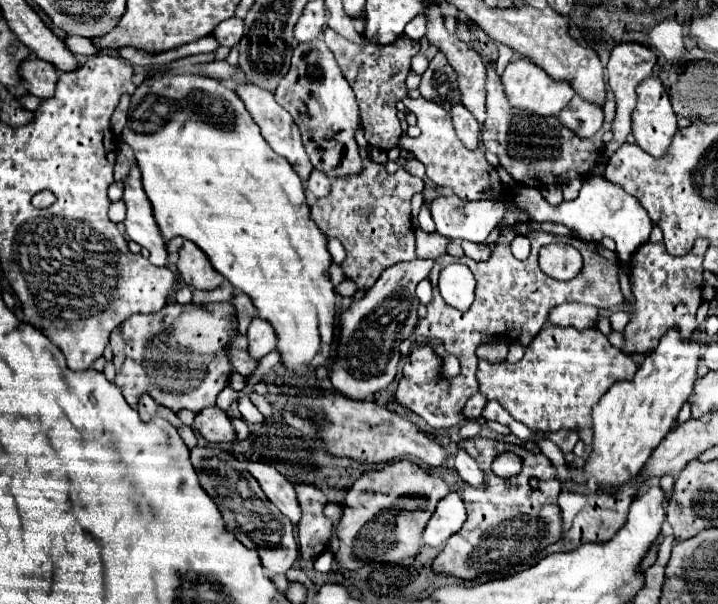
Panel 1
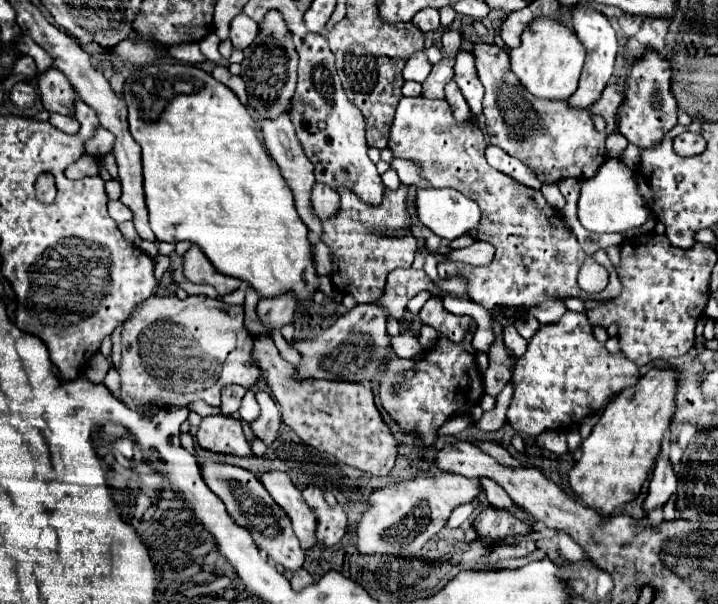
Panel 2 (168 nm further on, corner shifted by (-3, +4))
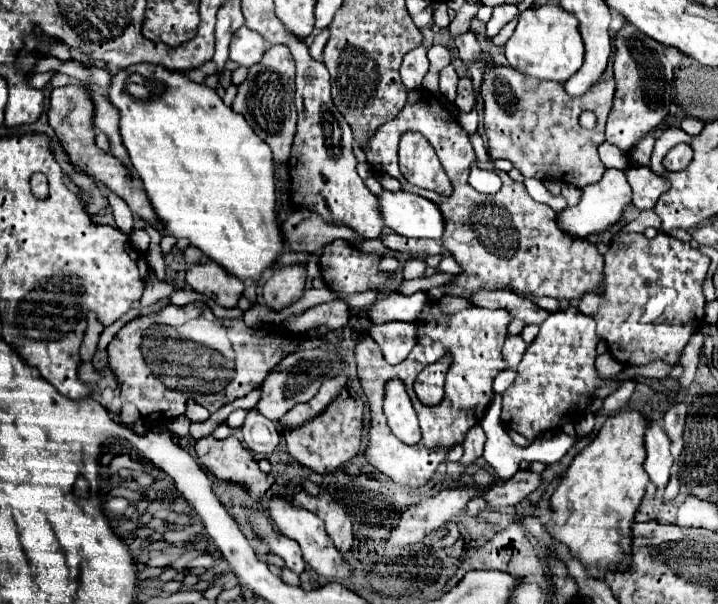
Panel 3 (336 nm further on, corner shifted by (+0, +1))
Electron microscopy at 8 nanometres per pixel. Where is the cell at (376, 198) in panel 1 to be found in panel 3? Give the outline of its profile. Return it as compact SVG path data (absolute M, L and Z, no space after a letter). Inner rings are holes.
M333 240L331 244L323 246L319 266L321 266L321 276L323 276L325 284L333 292L337 292L339 296L353 296L353 294L359 294L359 292L365 292L365 290L379 292L381 286L385 286L395 276L393 272L381 272L379 262L381 262L379 254L359 252L347 240Z

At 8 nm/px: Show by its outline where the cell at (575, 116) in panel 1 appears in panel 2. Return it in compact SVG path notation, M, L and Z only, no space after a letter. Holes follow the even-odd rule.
M586 3L574 5L572 25L574 25L574 31L580 37L580 41L586 45L586 63L584 63L584 69L580 75L578 89L572 95L572 107L590 107L594 101L598 101L598 97L602 95L602 91L604 91L604 87L612 75L614 59L616 59L616 51L618 51L618 39L616 39L614 27L604 17L604 13L586 5Z

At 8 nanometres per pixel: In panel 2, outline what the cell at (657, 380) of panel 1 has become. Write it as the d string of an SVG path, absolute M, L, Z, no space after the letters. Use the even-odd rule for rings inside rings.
M650 369L634 387L618 393L608 403L600 415L600 423L592 429L590 437L582 441L582 457L568 475L572 491L586 507L598 511L602 517L610 517L622 505L638 497L650 469L654 467L662 437L670 429L676 387L674 371Z

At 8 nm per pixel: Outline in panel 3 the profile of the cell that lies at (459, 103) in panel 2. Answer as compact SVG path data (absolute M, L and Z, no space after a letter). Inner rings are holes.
M445 66L439 74L439 90L441 94L449 100L449 102L455 102L455 90L457 90L457 82L459 82L459 76L457 72L453 70L453 66Z

